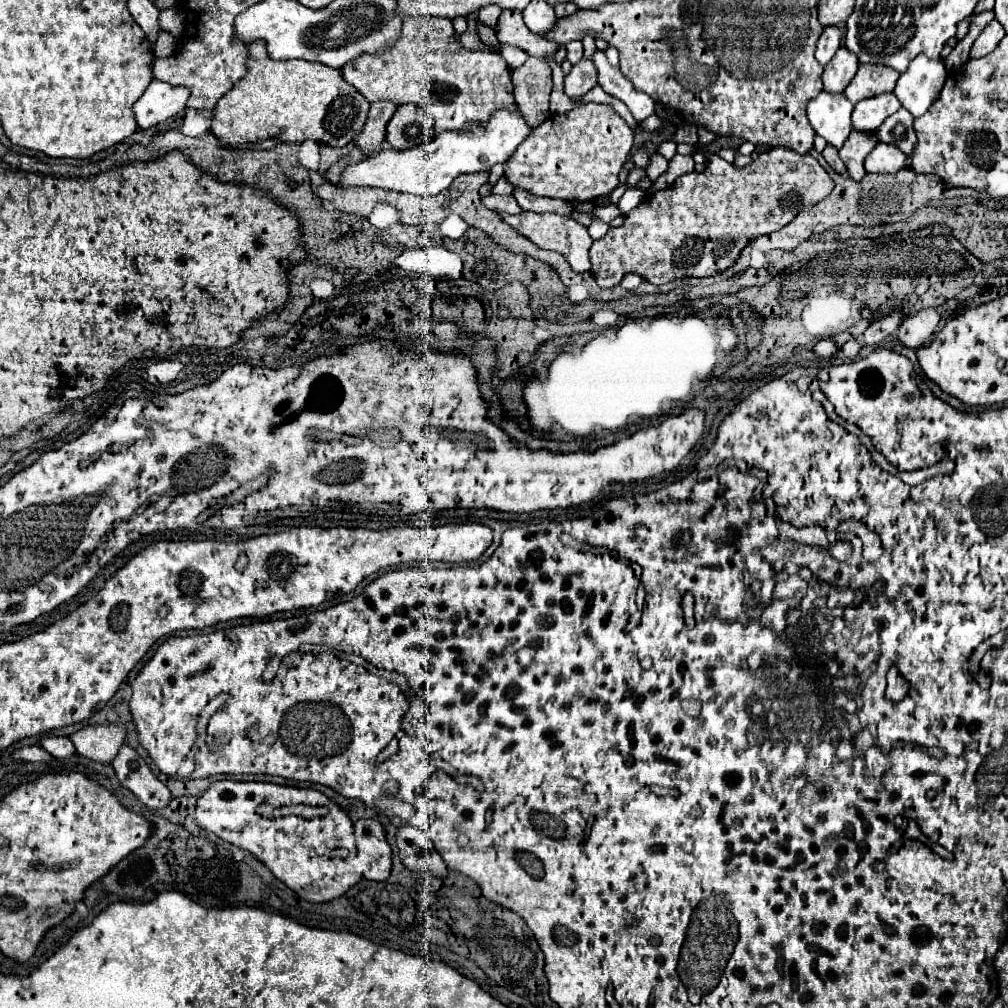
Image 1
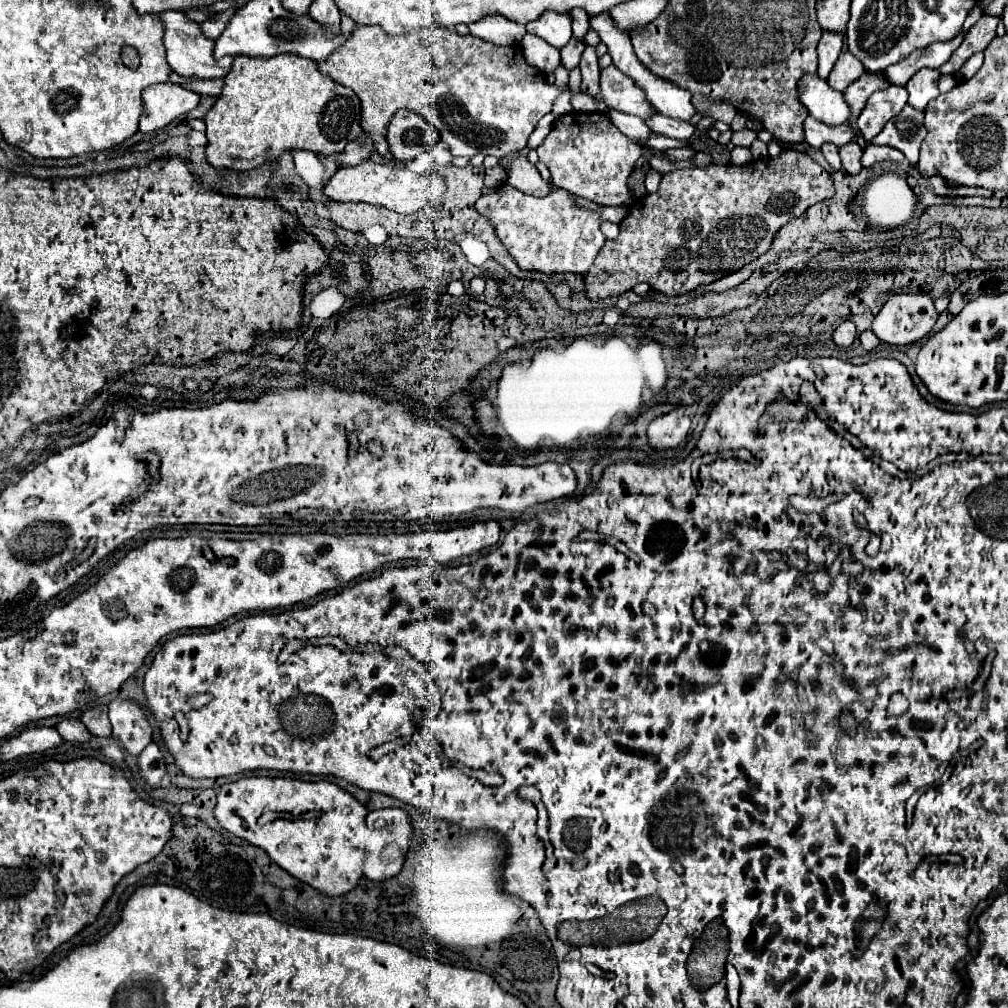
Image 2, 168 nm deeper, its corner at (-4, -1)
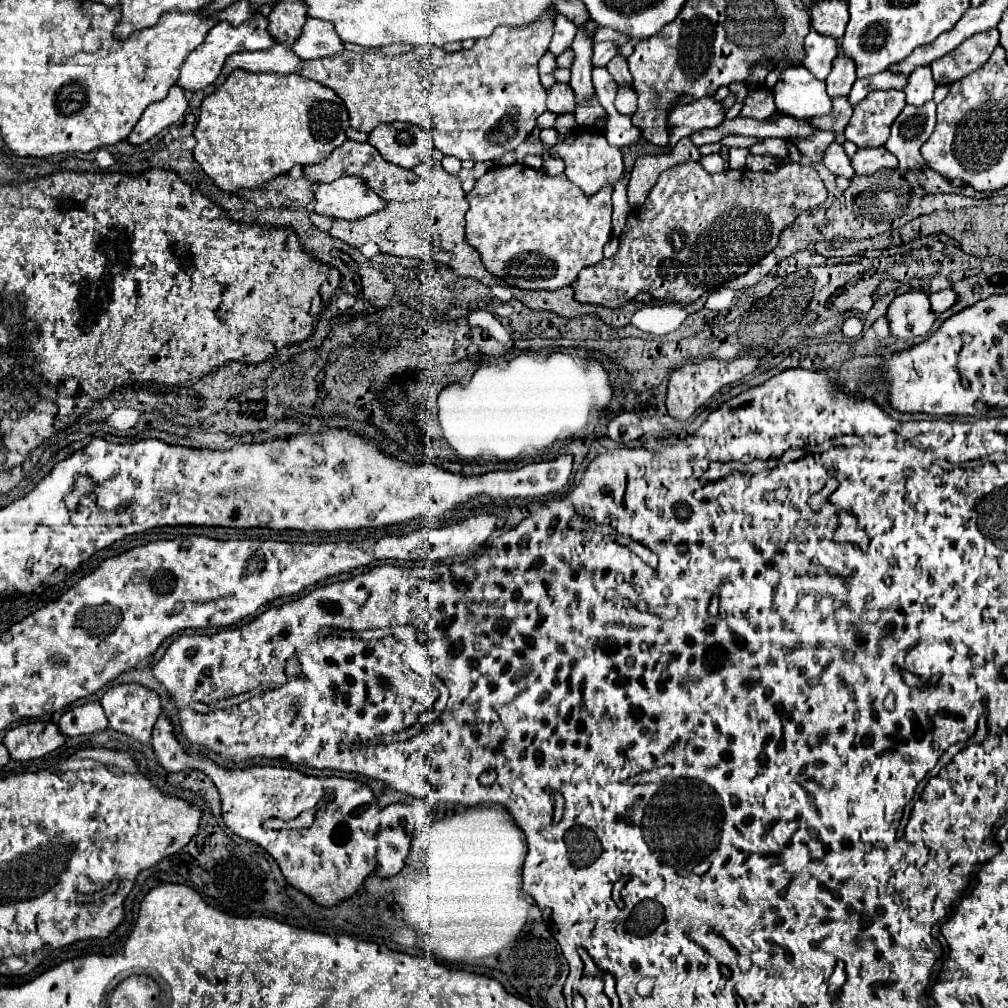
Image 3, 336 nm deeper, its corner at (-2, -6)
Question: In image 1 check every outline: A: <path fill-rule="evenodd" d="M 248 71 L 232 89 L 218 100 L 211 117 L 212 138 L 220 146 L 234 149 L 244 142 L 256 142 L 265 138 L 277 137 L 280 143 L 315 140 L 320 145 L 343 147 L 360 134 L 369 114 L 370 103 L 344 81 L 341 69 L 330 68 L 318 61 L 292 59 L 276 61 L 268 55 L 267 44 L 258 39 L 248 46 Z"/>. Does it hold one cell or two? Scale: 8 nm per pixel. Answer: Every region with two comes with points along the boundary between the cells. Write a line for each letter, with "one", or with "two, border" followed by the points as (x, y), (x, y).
A: one

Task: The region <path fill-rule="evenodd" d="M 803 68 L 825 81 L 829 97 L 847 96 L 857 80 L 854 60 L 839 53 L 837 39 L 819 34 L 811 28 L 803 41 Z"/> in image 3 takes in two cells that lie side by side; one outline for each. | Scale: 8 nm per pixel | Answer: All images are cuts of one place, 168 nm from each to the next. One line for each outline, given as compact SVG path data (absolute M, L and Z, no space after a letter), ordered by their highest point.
M811 28L803 41L803 49L803 68L810 71L817 79L826 81L826 77L832 71L834 60L839 54L837 39L819 34Z
M841 53L834 60L832 71L826 77L825 85L829 97L847 96L857 80L856 63Z

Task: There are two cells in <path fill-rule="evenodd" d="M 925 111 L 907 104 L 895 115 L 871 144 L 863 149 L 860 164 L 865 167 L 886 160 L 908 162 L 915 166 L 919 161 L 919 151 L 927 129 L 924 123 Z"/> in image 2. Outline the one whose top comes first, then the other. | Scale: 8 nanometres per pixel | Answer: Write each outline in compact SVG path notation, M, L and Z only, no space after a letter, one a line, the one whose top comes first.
M907 104L898 115L886 123L871 144L895 147L904 153L906 162L915 166L919 161L922 141L927 134L924 118L925 111Z
M868 144L868 146L866 146L866 149L863 149L860 164L864 168L868 168L875 165L875 163L881 163L886 160L892 160L894 162L906 161L904 153L902 153L902 151L899 151L898 149L895 149L895 147Z

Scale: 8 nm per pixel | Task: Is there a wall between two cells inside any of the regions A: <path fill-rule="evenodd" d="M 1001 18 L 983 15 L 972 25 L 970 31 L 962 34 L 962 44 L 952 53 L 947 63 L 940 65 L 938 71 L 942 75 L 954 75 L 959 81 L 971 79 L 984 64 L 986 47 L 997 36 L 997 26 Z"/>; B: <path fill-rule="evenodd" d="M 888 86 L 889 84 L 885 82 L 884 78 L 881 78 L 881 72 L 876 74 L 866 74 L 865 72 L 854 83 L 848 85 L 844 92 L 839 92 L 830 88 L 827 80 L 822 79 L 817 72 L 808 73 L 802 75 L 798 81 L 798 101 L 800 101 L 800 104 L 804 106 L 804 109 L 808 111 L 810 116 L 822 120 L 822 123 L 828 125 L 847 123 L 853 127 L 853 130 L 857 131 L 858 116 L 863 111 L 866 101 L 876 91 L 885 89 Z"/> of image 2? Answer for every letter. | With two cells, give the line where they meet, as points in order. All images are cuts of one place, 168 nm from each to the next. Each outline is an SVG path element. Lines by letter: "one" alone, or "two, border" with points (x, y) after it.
A: two, border (982, 51), (980, 50), (972, 54), (953, 74)
B: two, border (843, 92), (844, 102), (848, 108), (847, 122)

